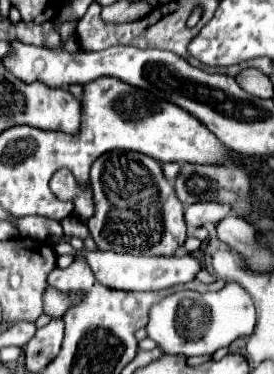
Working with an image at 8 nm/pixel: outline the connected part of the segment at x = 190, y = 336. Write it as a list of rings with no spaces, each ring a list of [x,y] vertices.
[[[227,283],[217,293],[177,291],[165,295],[149,309],[149,321],[145,325],[147,335],[167,355],[213,355],[221,347],[229,347],[235,339],[247,337],[255,329],[255,307],[237,283]]]

